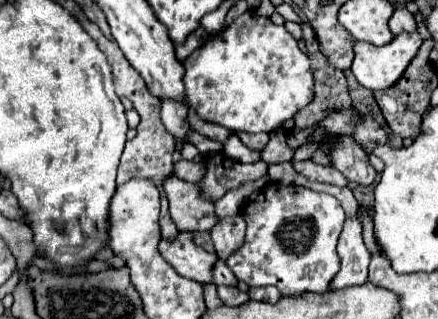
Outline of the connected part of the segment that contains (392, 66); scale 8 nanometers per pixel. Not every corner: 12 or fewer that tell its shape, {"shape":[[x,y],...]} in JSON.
{"shape":[[416,31],[382,47],[354,41],[350,69],[360,85],[398,81],[420,45]]}

